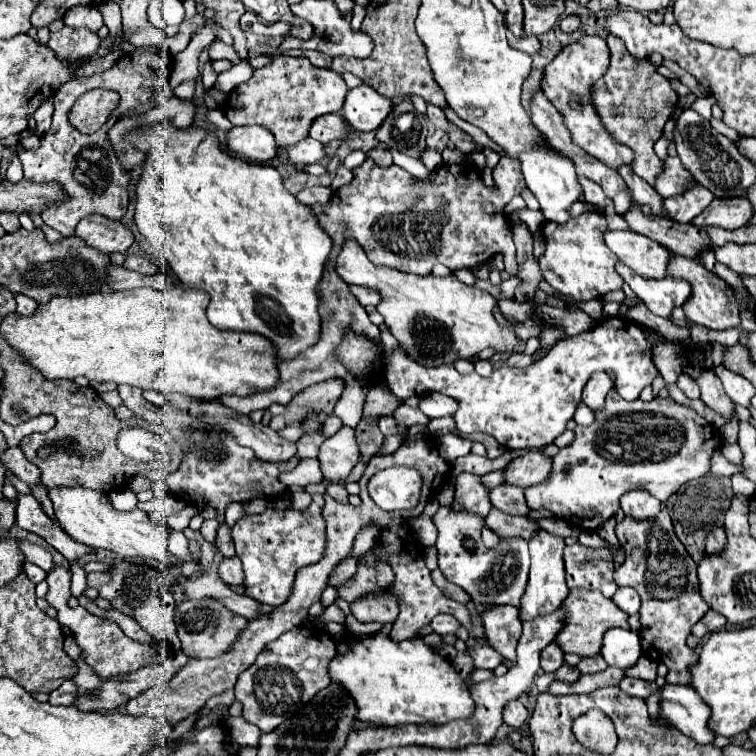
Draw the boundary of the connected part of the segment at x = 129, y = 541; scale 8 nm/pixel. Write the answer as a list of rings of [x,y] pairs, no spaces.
[[[50,488],[50,500],[54,504],[56,518],[60,522],[60,528],[74,540],[104,548],[120,554],[122,558],[156,558],[160,562],[168,560],[168,544],[166,544],[166,530],[158,524],[154,524],[144,512],[132,510],[132,512],[120,512],[112,506],[108,494],[90,490],[90,488]]]

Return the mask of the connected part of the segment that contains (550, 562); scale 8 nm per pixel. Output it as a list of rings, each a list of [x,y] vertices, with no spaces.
[[[540,530],[530,542],[530,578],[528,578],[528,586],[526,592],[522,596],[522,604],[520,604],[520,620],[528,622],[534,620],[538,616],[550,614],[556,608],[560,608],[560,604],[564,602],[564,598],[568,596],[568,586],[564,584],[564,560],[562,560],[562,550],[564,550],[564,540],[558,536],[548,534],[546,530]]]

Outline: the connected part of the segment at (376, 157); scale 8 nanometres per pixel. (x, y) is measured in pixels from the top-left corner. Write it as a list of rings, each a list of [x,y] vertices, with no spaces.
[[[370,150],[368,152],[368,156],[376,162],[376,164],[380,164],[382,168],[388,168],[388,166],[392,166],[394,162],[392,162],[392,154],[390,154],[390,150]]]

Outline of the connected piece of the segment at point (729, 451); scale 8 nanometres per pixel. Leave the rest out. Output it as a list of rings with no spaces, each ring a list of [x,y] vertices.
[[[736,444],[721,447],[721,452],[733,464],[737,465],[742,462],[743,454],[736,447]]]

